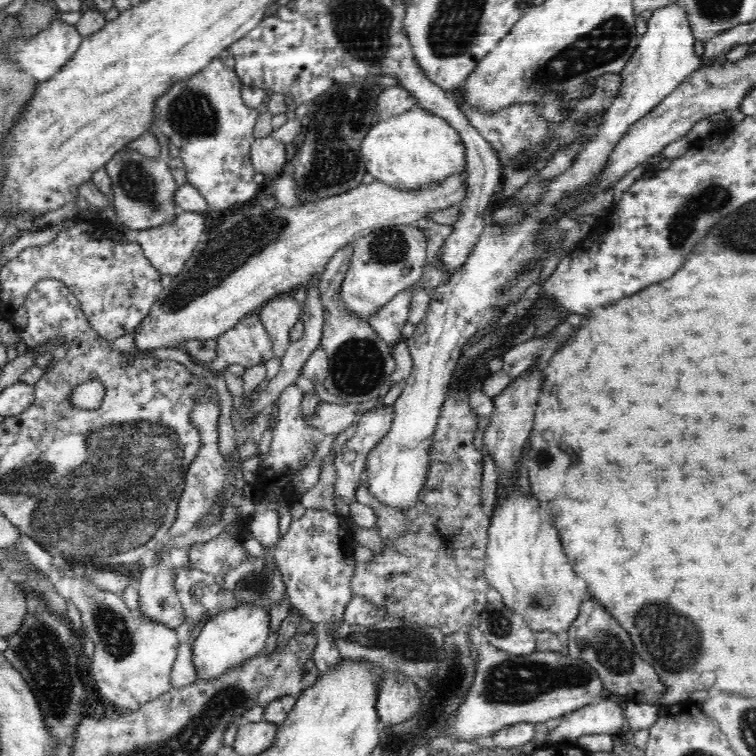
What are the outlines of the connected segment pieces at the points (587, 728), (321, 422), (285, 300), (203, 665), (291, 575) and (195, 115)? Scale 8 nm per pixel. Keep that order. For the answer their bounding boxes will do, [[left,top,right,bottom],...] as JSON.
[[546,698,628,744],[312,402,358,436],[260,292,302,360],[192,606,272,680],[274,508,356,672],[154,58,262,210]]

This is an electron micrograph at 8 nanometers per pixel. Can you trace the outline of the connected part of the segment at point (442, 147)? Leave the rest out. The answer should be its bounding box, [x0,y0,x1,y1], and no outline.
[362,106,468,192]

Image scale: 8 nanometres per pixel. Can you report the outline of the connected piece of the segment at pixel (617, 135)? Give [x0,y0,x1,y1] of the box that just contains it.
[540,2,706,204]

